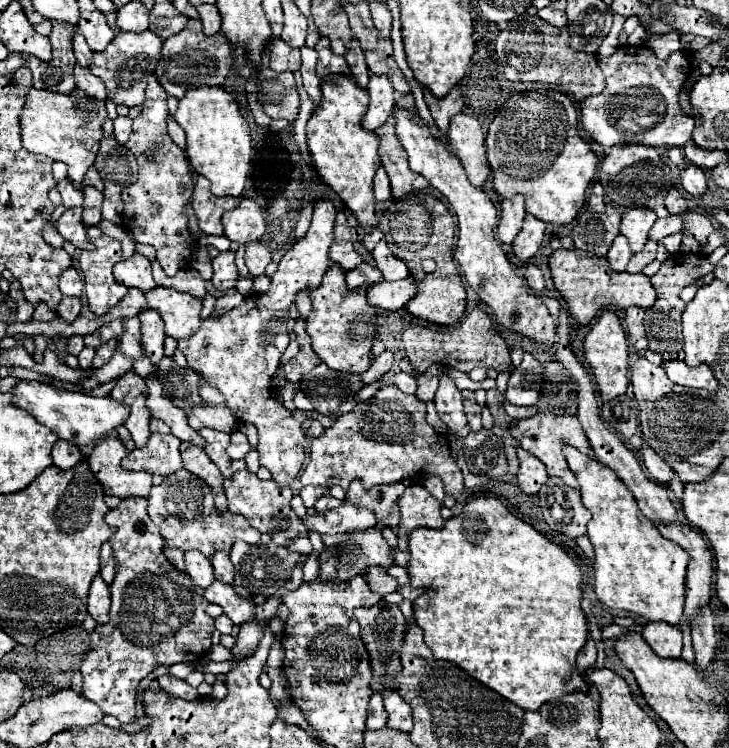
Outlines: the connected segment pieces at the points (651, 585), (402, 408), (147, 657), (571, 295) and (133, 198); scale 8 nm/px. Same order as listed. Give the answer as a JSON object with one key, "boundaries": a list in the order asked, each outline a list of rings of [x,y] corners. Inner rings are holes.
{"boundaries":[[[[569,443],[563,447],[563,455],[579,481],[581,503],[593,513],[593,519],[587,523],[587,535],[595,549],[595,593],[599,601],[649,621],[677,625],[685,603],[685,551],[665,539],[655,523],[641,515],[637,499],[611,467],[569,447]]],[[[385,385],[377,391],[375,397],[369,401],[361,401],[355,405],[353,411],[343,413],[335,419],[331,427],[327,427],[319,437],[313,437],[311,451],[309,451],[309,463],[305,471],[301,473],[299,481],[301,485],[319,485],[319,487],[333,487],[341,485],[343,489],[349,487],[349,483],[357,477],[363,481],[367,489],[381,485],[381,483],[397,483],[405,477],[419,479],[425,475],[439,475],[443,479],[445,491],[459,499],[465,485],[463,485],[463,473],[457,467],[455,459],[451,457],[449,443],[443,435],[439,435],[425,419],[425,403],[419,401],[415,395],[403,393],[397,385]]],[[[131,497],[123,499],[117,509],[111,509],[105,515],[105,521],[115,527],[115,535],[109,539],[115,553],[115,581],[111,583],[111,619],[105,625],[97,625],[91,633],[91,651],[81,663],[83,675],[83,695],[97,703],[103,713],[117,717],[123,723],[131,723],[135,719],[135,689],[137,683],[147,677],[157,665],[173,665],[173,663],[195,663],[205,651],[211,647],[211,633],[215,629],[215,619],[207,615],[207,607],[211,605],[193,585],[193,579],[185,575],[185,571],[175,569],[165,553],[165,539],[157,531],[157,525],[149,519],[147,499]]],[[[557,249],[549,257],[549,269],[555,287],[565,297],[567,307],[571,315],[581,323],[587,325],[601,309],[615,307],[615,309],[627,309],[631,305],[637,307],[651,307],[655,303],[657,291],[649,283],[649,277],[643,273],[617,273],[609,267],[609,261],[605,257],[585,255],[577,249]]],[[[149,75],[147,79],[145,97],[143,111],[133,119],[133,133],[127,141],[127,149],[137,157],[139,179],[121,193],[125,205],[121,225],[137,243],[153,245],[163,271],[173,277],[179,269],[189,265],[195,249],[195,239],[187,229],[187,215],[183,209],[193,193],[191,169],[185,151],[179,149],[167,133],[167,95],[155,75]]]]}

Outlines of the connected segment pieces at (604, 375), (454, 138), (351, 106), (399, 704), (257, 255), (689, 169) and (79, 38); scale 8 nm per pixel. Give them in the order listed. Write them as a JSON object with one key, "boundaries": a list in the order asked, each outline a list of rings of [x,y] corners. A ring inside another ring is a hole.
{"boundaries":[[[[603,311],[597,323],[591,327],[591,331],[585,337],[585,357],[587,363],[595,375],[595,381],[599,385],[599,393],[603,401],[611,401],[617,395],[627,393],[629,387],[629,343],[627,333],[621,325],[621,319],[615,315],[615,311]]],[[[459,113],[451,119],[447,137],[455,155],[461,159],[469,181],[475,187],[483,187],[483,183],[491,175],[491,167],[487,163],[487,147],[485,147],[485,133],[479,121],[473,115]]],[[[329,75],[321,83],[323,99],[315,107],[311,119],[307,121],[307,147],[319,177],[333,187],[341,201],[353,211],[359,225],[371,233],[377,225],[375,219],[375,197],[373,197],[373,177],[381,167],[377,135],[361,127],[361,117],[369,105],[367,89],[357,87],[353,75]]],[[[383,691],[381,695],[385,701],[385,709],[389,713],[387,727],[399,729],[399,731],[411,731],[411,727],[413,727],[411,707],[395,691]]],[[[253,241],[245,245],[245,265],[251,275],[263,275],[269,263],[271,263],[271,251],[263,241]]],[[[687,165],[681,171],[681,185],[685,187],[687,193],[691,195],[701,195],[707,189],[707,177],[705,171],[697,165]]],[[[75,33],[75,57],[83,69],[89,69],[89,61],[93,57],[93,51],[81,33]]]]}

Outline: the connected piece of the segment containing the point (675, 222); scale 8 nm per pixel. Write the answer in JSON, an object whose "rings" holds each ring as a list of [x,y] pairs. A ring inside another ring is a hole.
{"rings":[[[669,215],[665,219],[657,219],[653,229],[649,231],[649,237],[655,241],[661,241],[667,235],[673,235],[677,231],[683,231],[685,223],[683,223],[683,215]]]}

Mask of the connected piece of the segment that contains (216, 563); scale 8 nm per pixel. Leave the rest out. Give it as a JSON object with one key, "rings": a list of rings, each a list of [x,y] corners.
{"rings":[[[217,551],[211,557],[211,563],[215,567],[215,579],[221,583],[233,583],[233,575],[235,575],[235,567],[229,559],[229,553],[225,551]]]}

